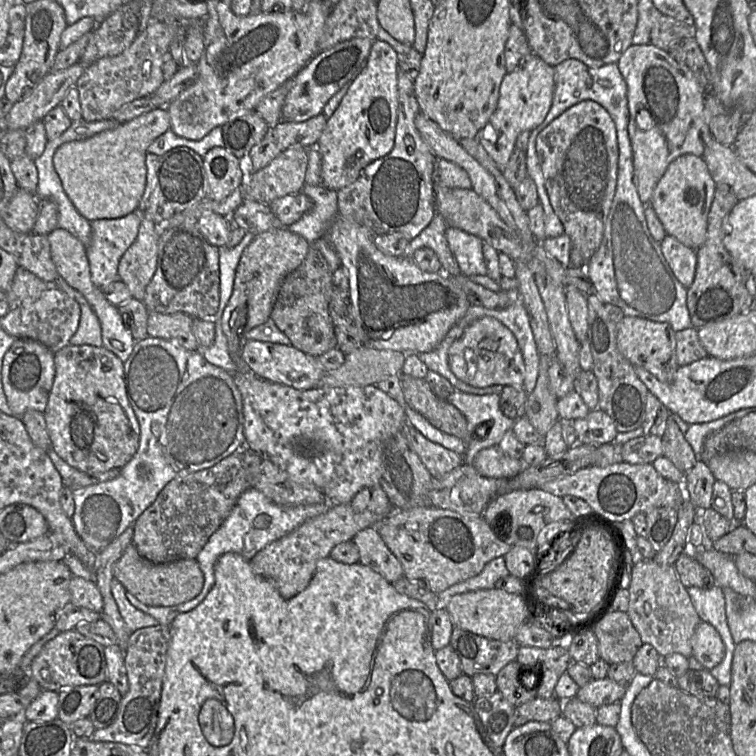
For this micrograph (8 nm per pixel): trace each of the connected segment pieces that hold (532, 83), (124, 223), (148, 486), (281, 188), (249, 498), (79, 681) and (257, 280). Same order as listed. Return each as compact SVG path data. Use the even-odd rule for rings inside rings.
M530 53L522 59L513 72L504 76L500 85L496 110L476 136L485 151L499 167L505 166L508 162L515 149L519 134L533 130L546 118L555 88L554 76L554 67L534 53Z
M140 210L117 219L91 221L92 239L86 251L90 277L96 287L120 280L119 261L135 241L140 224Z
M148 336L143 340L135 342L131 354L128 359L123 362L123 366L127 398L140 427L138 449L131 460L120 469L120 473L116 478L99 484L72 489L75 506L73 516L71 517L73 527L86 547L94 553L99 553L104 550L128 527L133 526L137 518L155 501L160 491L172 479L212 467L224 458L232 455L239 450L242 450L243 448L246 448L242 397L233 380L233 373L229 373L226 370L209 363L203 357L200 349L190 351L169 340Z
M292 145L265 167L244 176L241 184L243 200L270 204L277 198L295 194L305 185L308 148Z
M249 488L238 498L235 506L221 526L210 536L207 543L195 558L204 574L202 591L193 599L174 606L149 606L126 591L129 602L142 612L154 617L159 625L169 626L180 613L188 612L198 606L206 597L214 584L214 565L218 558L227 552L240 554L246 560L252 558L267 545L294 531L302 523L315 516L325 513L330 508L328 502L320 504L300 504L282 506L272 502L262 492Z
M75 629L49 640L32 660L29 672L43 690L60 691L81 685L99 685L107 680L104 646L84 637Z
M280 227L256 234L244 249L236 268L233 291L225 307L220 323L228 341L230 356L237 371L253 373L241 357L245 334L270 319L283 279L305 259L310 243L302 236Z

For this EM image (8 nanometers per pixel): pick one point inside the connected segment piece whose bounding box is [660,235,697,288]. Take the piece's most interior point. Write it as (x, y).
(682, 260)

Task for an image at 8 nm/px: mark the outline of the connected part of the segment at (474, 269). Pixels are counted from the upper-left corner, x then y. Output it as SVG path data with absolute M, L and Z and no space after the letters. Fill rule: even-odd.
M447 227L445 235L461 274L468 277L488 275L482 253L483 240L481 238L455 227Z

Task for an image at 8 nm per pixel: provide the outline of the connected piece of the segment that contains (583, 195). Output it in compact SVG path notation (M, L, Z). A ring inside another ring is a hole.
M583 100L568 108L538 134L536 152L550 204L563 225L563 233L571 240L571 252L573 249L579 250L587 264L602 240L616 190L618 144L615 123L599 103Z

